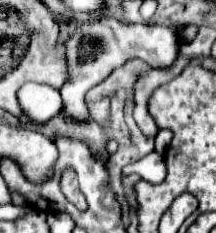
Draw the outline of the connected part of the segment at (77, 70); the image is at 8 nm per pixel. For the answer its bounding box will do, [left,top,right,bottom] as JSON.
[61,16,179,118]

